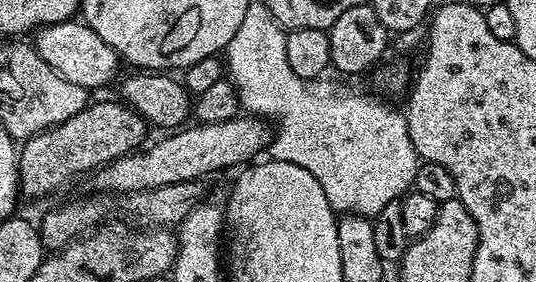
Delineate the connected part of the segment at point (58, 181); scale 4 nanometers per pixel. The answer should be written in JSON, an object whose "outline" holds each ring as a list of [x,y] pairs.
{"outline":[[[92,101],[84,110],[77,112],[77,116],[69,116],[65,124],[42,130],[22,143],[18,151],[22,197],[43,198],[54,190],[65,189],[78,174],[90,175],[100,166],[107,166],[140,149],[148,141],[147,133],[147,121],[126,102]]]}

